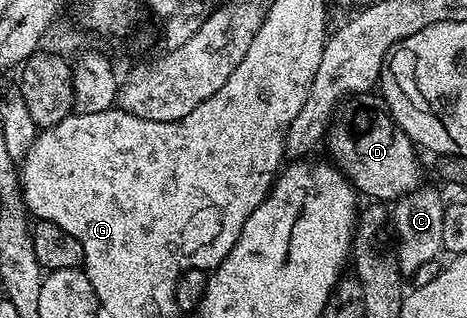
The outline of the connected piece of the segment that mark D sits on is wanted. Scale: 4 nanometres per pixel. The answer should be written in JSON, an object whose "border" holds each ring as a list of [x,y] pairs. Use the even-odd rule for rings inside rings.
{"border":[[[358,108],[350,125],[335,134],[332,160],[363,197],[370,196],[366,198],[374,202],[393,202],[423,183],[422,164],[417,154],[414,141],[400,130],[389,114],[382,110],[370,113],[366,108]]]}

